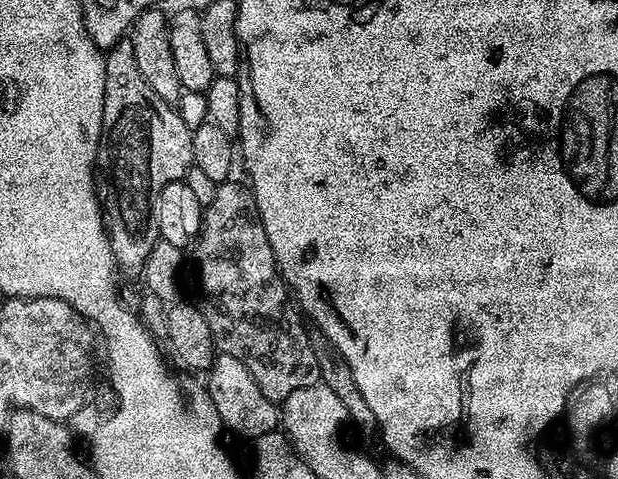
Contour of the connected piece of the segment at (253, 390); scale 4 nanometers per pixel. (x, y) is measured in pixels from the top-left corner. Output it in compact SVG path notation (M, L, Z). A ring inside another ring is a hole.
M226 352L214 355L213 365L207 370L209 376L209 400L208 403L217 412L217 419L229 432L234 432L241 440L249 440L255 442L263 434L274 431L279 424L279 408L278 405L272 404L271 401L263 394L263 390L259 390L259 386L255 382L255 378L251 378L251 370L247 370L247 366L243 366L243 362L239 362L239 358L231 358L231 354Z

